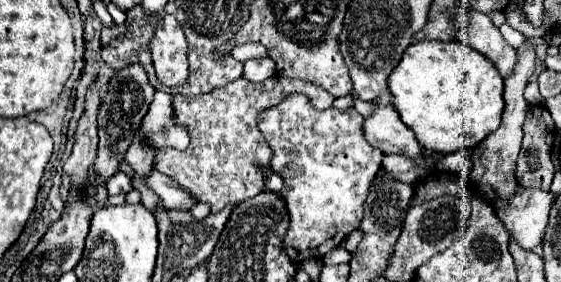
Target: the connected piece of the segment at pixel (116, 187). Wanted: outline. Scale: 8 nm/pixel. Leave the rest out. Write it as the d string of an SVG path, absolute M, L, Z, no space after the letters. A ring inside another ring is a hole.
M116 173L116 175L108 177L104 183L106 183L108 197L112 197L112 195L118 195L118 193L128 193L128 191L132 189L132 185L130 185L130 179L128 179L124 173Z

